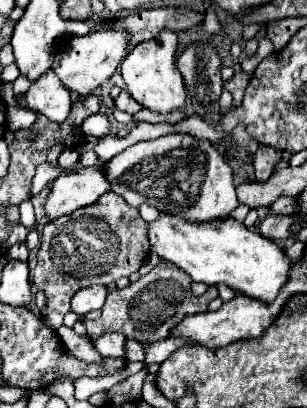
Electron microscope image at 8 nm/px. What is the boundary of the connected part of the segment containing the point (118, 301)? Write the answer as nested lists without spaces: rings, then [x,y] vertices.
[[[163,260],[159,266],[155,266],[149,274],[141,276],[137,282],[131,282],[123,290],[111,290],[107,294],[105,306],[101,310],[101,316],[97,320],[83,320],[87,332],[91,338],[101,336],[105,332],[121,332],[131,340],[137,342],[157,342],[165,340],[169,336],[169,330],[185,316],[185,314],[197,314],[205,312],[207,304],[219,296],[215,286],[209,286],[207,294],[201,298],[191,296],[191,280],[187,272],[181,272],[175,264],[169,264]]]

